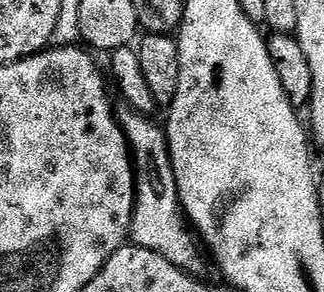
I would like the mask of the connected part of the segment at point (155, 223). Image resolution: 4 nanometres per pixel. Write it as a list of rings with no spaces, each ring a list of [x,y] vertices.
[[[127,103],[117,110],[117,114],[118,124],[122,126],[126,142],[130,145],[136,174],[134,214],[130,224],[129,240],[140,247],[148,247],[148,251],[164,255],[168,263],[180,267],[185,273],[202,275],[206,269],[205,263],[202,262],[203,250],[188,224],[188,218],[182,207],[165,128],[161,124],[157,125],[153,121],[155,119],[153,116],[138,113]]]

